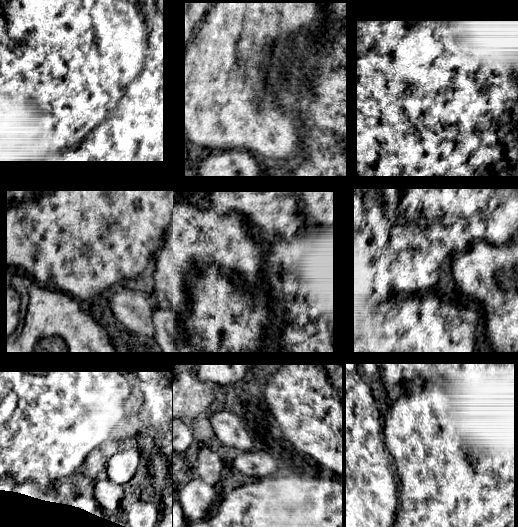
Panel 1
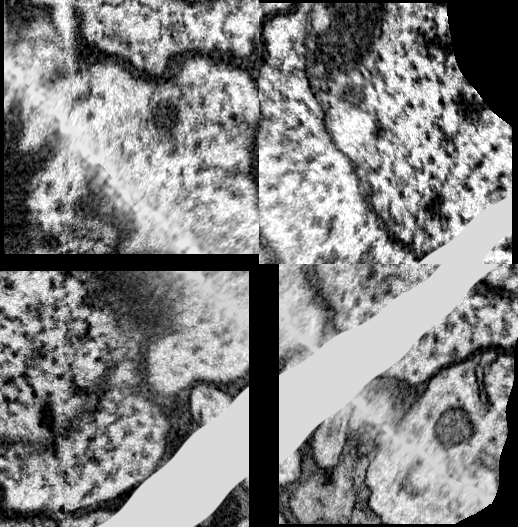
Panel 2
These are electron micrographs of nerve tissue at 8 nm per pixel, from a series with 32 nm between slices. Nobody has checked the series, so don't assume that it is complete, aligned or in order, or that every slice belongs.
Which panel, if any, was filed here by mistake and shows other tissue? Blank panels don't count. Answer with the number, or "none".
none

